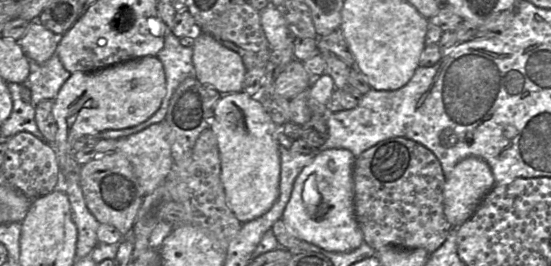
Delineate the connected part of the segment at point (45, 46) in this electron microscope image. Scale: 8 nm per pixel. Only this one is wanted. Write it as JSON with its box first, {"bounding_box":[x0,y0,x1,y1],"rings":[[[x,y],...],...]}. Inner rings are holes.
{"bounding_box":[18,21,61,64],"rings":[[[29,21],[27,30],[18,40],[18,44],[29,60],[41,64],[56,53],[60,37],[61,35],[45,28],[39,21]]]}

